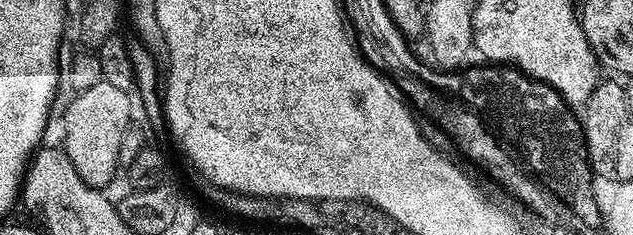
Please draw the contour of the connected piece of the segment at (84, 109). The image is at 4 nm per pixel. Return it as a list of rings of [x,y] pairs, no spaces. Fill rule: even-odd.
[[[104,80],[99,84],[91,84],[91,88],[86,90],[76,91],[72,96],[74,98],[65,110],[65,155],[71,164],[75,164],[75,172],[86,184],[105,188],[121,166],[119,147],[134,121],[135,103],[127,100],[127,95],[120,88],[114,88]]]

